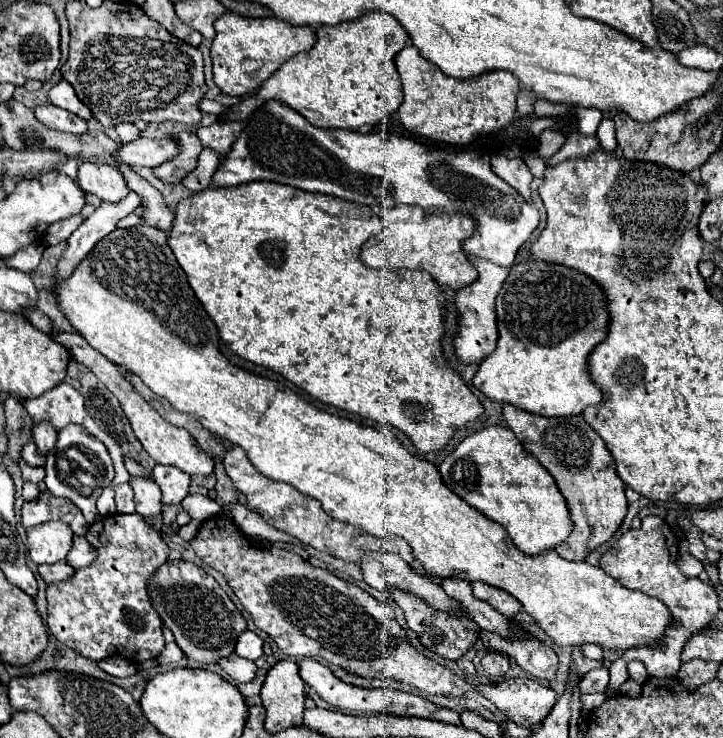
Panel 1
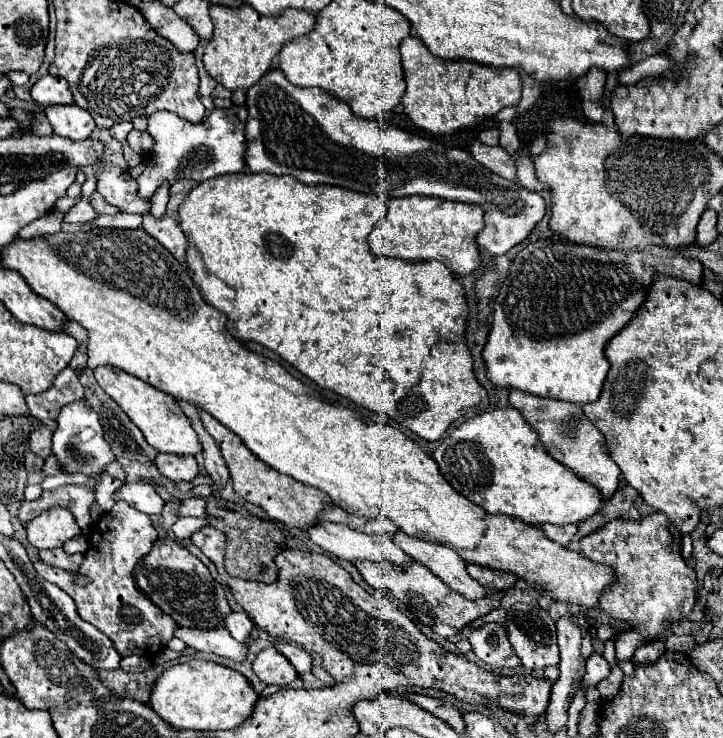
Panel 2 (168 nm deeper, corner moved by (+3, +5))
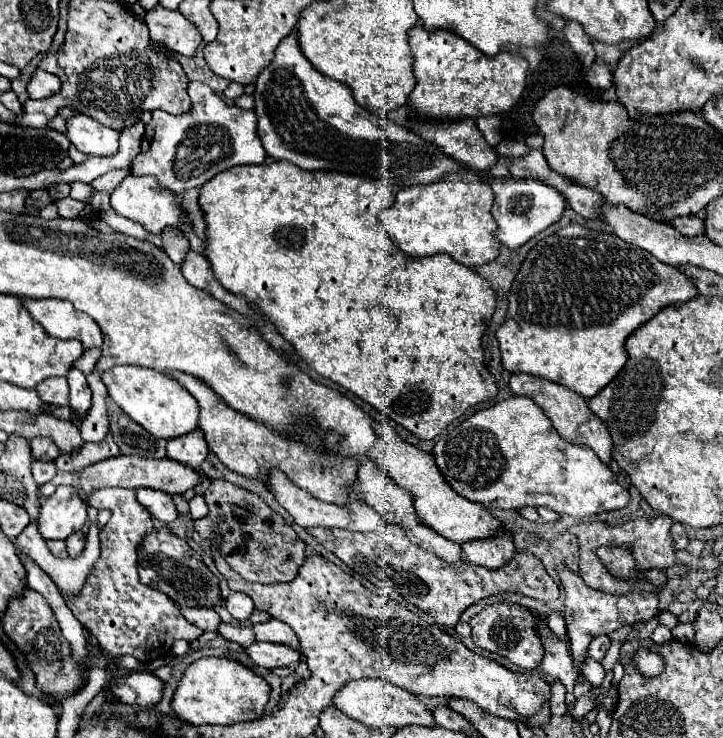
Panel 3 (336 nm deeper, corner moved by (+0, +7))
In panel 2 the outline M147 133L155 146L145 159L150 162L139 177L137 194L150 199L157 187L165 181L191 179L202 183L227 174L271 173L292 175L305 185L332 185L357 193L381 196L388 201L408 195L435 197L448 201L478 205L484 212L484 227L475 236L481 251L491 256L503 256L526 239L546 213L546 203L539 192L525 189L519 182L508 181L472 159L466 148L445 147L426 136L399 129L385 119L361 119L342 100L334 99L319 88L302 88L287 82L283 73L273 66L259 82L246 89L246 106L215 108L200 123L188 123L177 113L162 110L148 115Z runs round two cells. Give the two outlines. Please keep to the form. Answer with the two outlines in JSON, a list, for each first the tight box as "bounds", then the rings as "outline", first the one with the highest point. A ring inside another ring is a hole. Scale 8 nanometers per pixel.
[{"bounds":[244,66,546,256],"outline":[[[273,66],[259,82],[246,89],[248,117],[244,136],[244,161],[248,173],[292,175],[305,185],[332,185],[357,193],[381,196],[388,201],[408,195],[435,197],[478,205],[484,212],[484,227],[475,236],[481,251],[503,256],[526,239],[546,213],[546,203],[539,192],[525,189],[519,182],[508,181],[472,159],[466,148],[445,147],[426,136],[399,129],[385,119],[361,119],[342,100],[334,99],[319,88],[302,88],[287,82]]]},{"bounds":[135,105,247,199],"outline":[[[235,105],[215,108],[197,124],[188,123],[186,119],[178,117],[177,113],[166,110],[148,115],[146,131],[154,139],[155,146],[149,156],[145,157],[151,163],[150,166],[135,178],[138,197],[150,199],[157,187],[165,181],[175,183],[177,179],[191,179],[199,184],[215,177],[246,172],[244,129],[247,117],[246,106]]]}]

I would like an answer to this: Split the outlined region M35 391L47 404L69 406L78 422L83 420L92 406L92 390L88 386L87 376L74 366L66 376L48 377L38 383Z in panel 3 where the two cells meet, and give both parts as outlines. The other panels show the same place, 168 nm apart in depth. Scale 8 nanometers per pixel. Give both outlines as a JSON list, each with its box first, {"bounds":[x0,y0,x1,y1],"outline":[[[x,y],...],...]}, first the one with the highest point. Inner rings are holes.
[{"bounds":[66,366,92,422],"outline":[[[74,366],[68,371],[66,379],[69,386],[69,407],[73,410],[76,421],[80,422],[92,406],[92,390],[88,386],[87,376]]]},{"bounds":[35,376,69,406],"outline":[[[66,376],[48,377],[38,383],[35,391],[41,397],[41,401],[47,404],[69,406],[69,386]]]}]

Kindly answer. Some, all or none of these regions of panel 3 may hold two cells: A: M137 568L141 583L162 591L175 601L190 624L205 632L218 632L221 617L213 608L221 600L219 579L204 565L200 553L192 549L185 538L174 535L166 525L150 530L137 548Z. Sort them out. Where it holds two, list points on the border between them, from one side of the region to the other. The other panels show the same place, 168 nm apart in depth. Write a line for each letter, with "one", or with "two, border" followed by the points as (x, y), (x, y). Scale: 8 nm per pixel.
A: two, border (179, 606), (198, 605), (200, 607), (212, 608)

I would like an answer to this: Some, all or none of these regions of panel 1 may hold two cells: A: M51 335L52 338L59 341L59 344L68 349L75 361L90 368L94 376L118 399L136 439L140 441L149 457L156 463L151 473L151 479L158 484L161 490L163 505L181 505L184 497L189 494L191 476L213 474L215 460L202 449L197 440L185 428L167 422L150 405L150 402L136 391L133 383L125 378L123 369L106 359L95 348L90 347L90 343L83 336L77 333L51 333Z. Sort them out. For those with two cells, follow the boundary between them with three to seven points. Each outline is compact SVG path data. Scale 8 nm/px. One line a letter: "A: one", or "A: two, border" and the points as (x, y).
A: two, border (156, 464), (175, 465), (190, 477)

